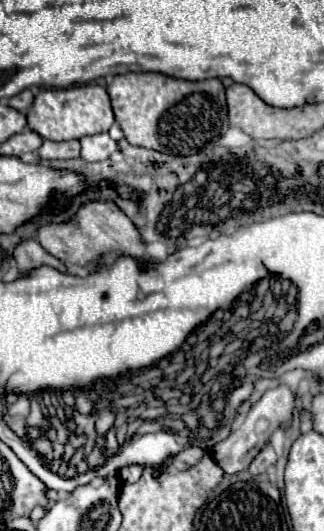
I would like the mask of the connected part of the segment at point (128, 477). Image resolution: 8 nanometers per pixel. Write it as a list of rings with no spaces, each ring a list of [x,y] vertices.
[[[128,465],[128,467],[120,469],[122,483],[134,483],[134,481],[140,479],[140,475],[142,475],[142,467],[140,465]]]

